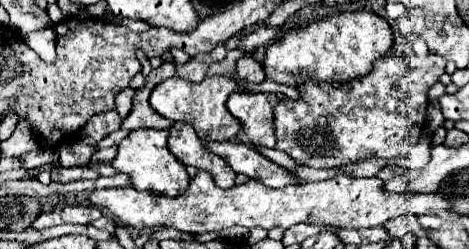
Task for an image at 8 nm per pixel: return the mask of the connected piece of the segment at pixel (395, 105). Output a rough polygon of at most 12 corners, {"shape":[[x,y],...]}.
{"shape":[[389,55],[275,107],[275,147],[315,169],[407,157],[445,73]]}

